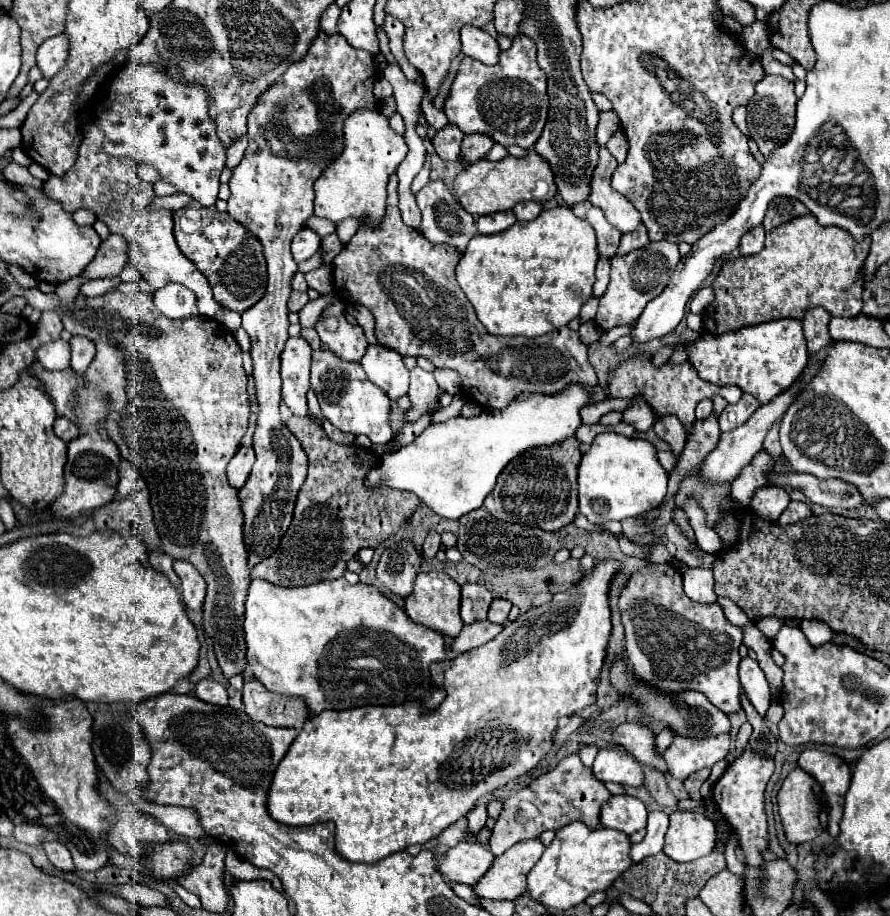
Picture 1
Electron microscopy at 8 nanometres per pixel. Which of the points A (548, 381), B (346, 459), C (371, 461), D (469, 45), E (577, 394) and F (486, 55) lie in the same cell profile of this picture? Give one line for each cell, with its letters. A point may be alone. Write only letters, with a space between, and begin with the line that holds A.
A
B C
D F
E

